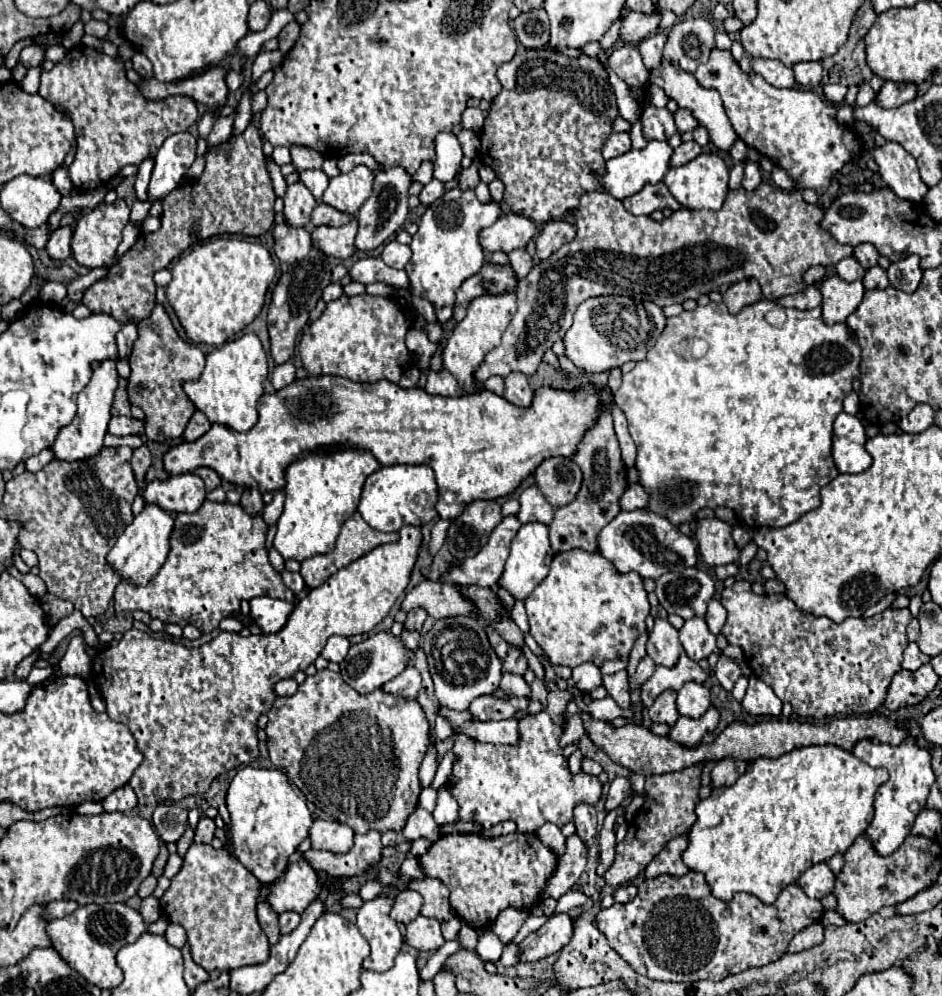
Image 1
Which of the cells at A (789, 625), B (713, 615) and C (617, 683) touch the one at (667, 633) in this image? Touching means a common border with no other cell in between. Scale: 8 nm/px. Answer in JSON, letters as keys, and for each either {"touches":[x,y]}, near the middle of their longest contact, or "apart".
{"A":"apart","B":"apart","C":"apart"}

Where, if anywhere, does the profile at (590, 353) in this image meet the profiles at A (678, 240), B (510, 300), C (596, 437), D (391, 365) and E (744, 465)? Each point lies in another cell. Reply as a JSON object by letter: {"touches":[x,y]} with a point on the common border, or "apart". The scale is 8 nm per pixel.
{"A":{"touches":[607,295]},"B":"apart","C":"apart","D":"apart","E":{"touches":[654,344]}}

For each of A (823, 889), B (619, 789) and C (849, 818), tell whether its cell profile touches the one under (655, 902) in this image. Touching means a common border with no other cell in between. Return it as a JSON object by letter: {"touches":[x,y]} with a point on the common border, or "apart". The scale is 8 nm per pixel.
{"A":{"touches":[806,893]},"B":"apart","C":{"touches":[738,892]}}

